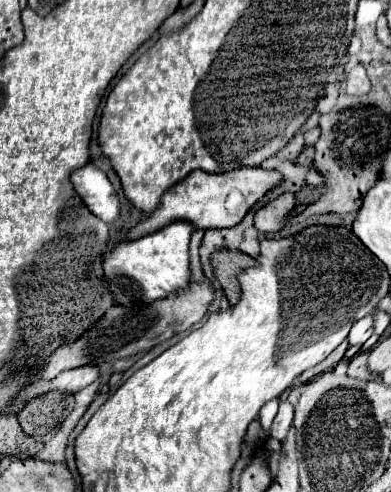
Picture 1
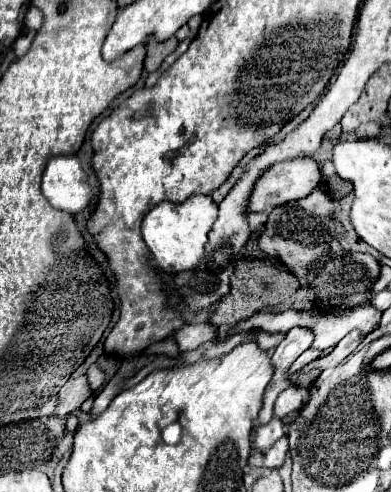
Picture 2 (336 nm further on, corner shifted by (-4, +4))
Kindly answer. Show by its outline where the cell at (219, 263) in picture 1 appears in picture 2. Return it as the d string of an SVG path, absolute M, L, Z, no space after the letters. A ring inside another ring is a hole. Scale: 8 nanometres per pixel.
M241 259L235 263L235 273L231 275L231 291L221 299L219 307L211 313L211 323L219 329L221 337L229 327L233 327L237 321L243 321L263 307L279 305L285 299L289 299L299 289L299 281L287 271L279 271L273 265L267 265L259 259Z

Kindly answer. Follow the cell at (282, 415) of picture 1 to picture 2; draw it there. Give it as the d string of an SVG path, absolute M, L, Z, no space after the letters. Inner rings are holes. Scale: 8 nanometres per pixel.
M273 417L267 425L257 427L253 435L255 435L255 437L253 437L253 445L255 445L261 453L265 453L279 437L285 435L285 431L283 431L283 421L277 419L277 417Z

